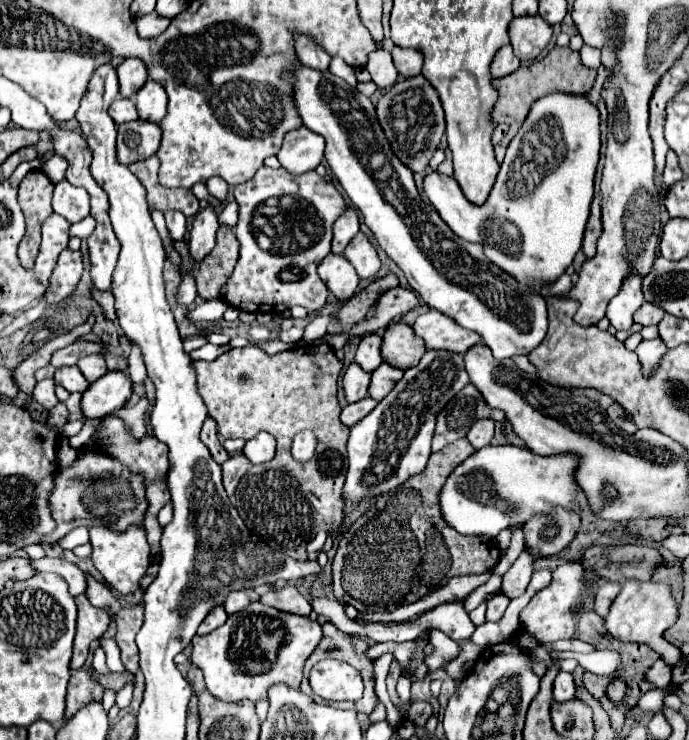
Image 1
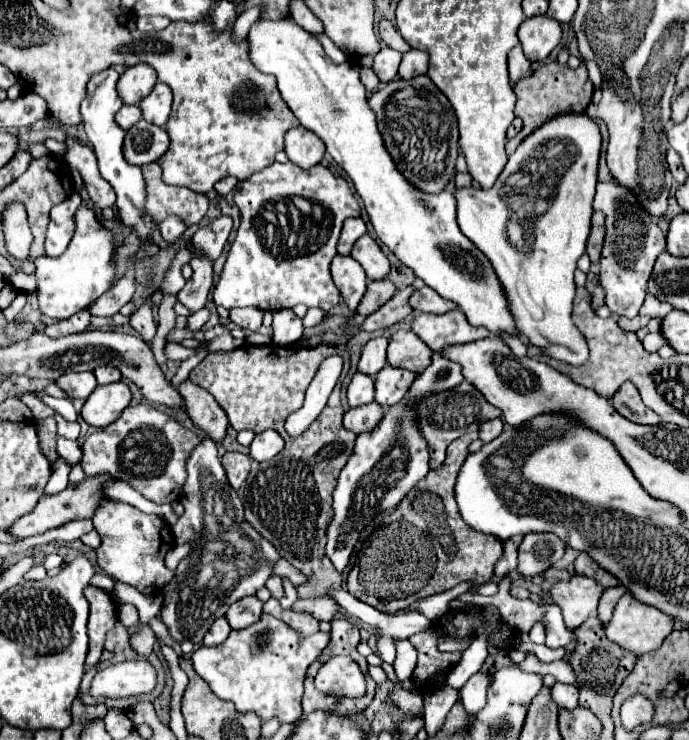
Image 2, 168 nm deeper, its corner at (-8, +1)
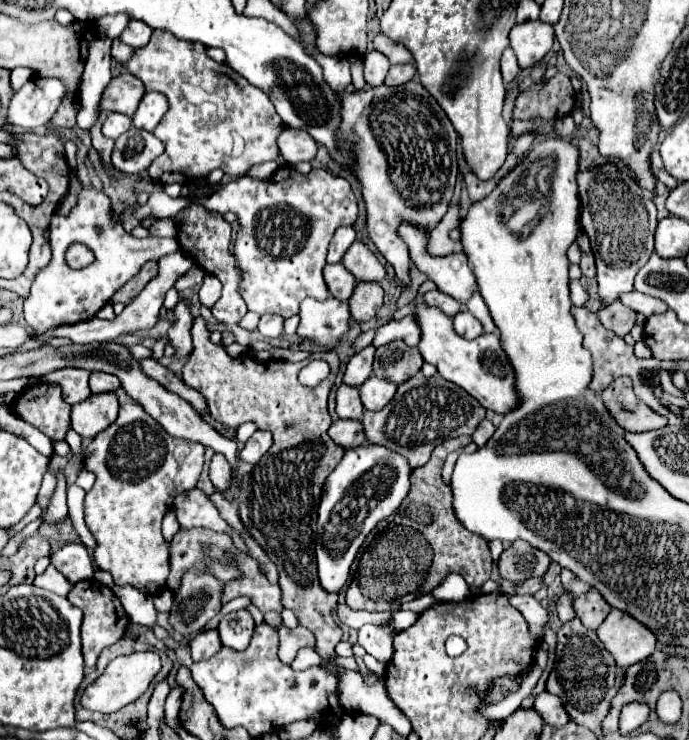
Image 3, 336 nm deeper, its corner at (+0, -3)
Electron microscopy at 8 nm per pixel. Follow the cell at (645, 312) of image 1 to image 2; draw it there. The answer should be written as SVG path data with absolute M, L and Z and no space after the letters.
M647 295L647 299L645 299L645 303L643 303L643 307L641 307L641 315L649 315L649 317L657 317L657 319L663 319L669 311L671 311L673 307L669 305L669 303L663 303L663 301L659 301L657 297L653 297L653 295Z

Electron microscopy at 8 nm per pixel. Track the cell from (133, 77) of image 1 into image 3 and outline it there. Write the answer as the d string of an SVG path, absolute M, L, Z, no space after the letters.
M123 73L119 77L113 77L111 83L107 85L101 97L101 109L125 113L131 117L143 95L145 95L145 87L141 79L137 79L131 73Z

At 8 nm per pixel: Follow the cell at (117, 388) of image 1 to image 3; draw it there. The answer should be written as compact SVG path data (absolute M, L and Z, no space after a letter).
M115 393L91 395L83 403L73 405L71 429L77 431L83 439L93 439L117 419L117 409L119 401Z

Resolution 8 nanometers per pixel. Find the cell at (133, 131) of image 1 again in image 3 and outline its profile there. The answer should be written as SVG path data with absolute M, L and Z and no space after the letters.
M131 127L115 141L115 149L111 155L113 167L123 173L139 175L149 169L149 165L165 151L165 145L147 131L139 131Z

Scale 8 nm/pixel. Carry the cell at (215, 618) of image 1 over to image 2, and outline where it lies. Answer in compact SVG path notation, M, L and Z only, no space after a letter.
M221 617L221 619L217 619L217 621L211 625L209 633L205 635L205 645L215 647L215 645L223 643L223 641L227 639L227 635L229 635L229 633L231 633L231 627L229 627L227 619L225 619L225 617Z

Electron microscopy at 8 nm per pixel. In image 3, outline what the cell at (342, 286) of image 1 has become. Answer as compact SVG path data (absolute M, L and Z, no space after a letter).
M325 265L323 269L329 293L339 301L349 301L355 291L355 277L341 265Z

